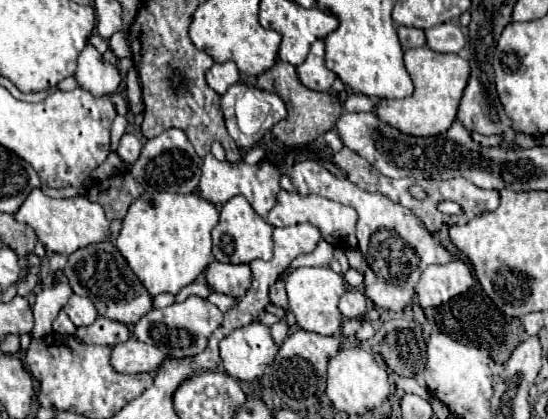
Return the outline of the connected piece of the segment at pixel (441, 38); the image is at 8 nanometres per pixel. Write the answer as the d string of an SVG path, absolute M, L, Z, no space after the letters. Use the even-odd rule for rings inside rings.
M441 23L425 31L427 47L437 53L459 53L465 45L465 37L455 23Z

